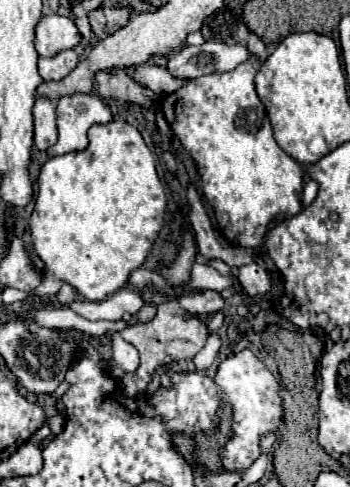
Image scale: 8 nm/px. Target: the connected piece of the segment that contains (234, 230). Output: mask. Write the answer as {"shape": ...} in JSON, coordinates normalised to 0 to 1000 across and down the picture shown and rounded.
{"shape":[[[711,121],[654,150],[603,150],[586,158],[563,158],[551,166],[534,166],[506,187],[466,195],[454,211],[483,261],[500,269],[517,298],[563,335],[580,405],[603,421],[637,487],[666,503],[717,511],[746,507],[751,478],[763,474],[763,458],[774,450],[837,446],[860,433],[854,409],[866,396],[860,339],[826,318],[814,318],[814,310],[791,298],[757,220],[734,199],[723,166],[734,142],[734,129]]]}

